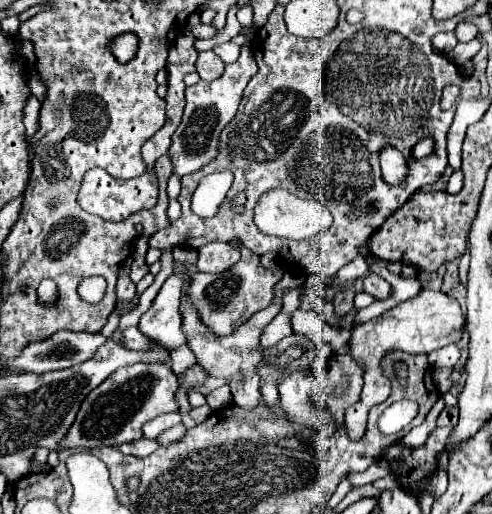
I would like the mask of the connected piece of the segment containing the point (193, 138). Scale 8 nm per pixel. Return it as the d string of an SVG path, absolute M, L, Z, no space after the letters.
M241 55L237 63L225 65L225 73L219 79L209 83L199 81L197 85L185 89L185 97L187 97L185 113L183 113L181 125L171 137L171 149L169 149L173 175L179 175L179 177L191 175L219 155L219 135L223 127L235 117L243 89L255 73L257 73L257 63L253 55Z

